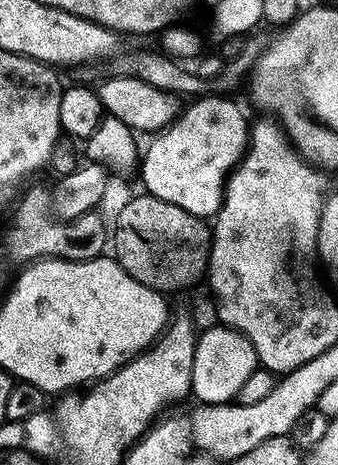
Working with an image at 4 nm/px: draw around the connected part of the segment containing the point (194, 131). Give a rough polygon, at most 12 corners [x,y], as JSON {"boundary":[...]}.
{"boundary":[[216,92],[143,147],[147,193],[205,220],[248,149]]}

